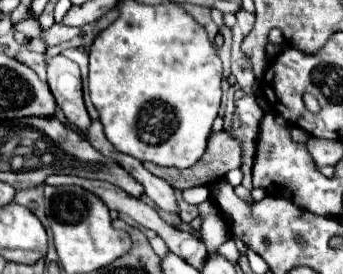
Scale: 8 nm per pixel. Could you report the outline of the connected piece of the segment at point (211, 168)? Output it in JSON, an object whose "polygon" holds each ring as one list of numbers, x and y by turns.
{"polygon":[[226,132,212,134,208,140,208,148,200,162,194,166,180,170,180,168,160,168,156,164,144,164,154,176,166,180,174,188,192,188,192,186,204,186,214,184,216,180,224,178,230,170,240,166,240,146,236,146,236,140,228,136]]}

